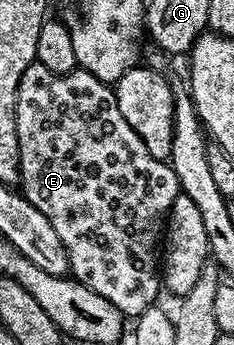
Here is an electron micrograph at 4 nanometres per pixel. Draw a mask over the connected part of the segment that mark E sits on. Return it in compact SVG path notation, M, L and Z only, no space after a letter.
M34 61L26 72L22 72L22 80L18 84L18 96L16 97L16 123L18 124L18 148L20 149L20 180L19 189L26 200L50 220L50 225L54 227L54 232L58 232L58 237L68 253L68 268L71 277L89 286L98 296L106 296L114 308L118 308L126 316L139 316L146 308L150 308L157 301L156 298L162 294L162 278L158 273L158 239L166 226L166 219L169 210L172 209L174 200L180 195L180 181L173 172L168 162L159 162L150 152L146 152L146 144L138 140L138 132L126 124L126 119L122 116L122 111L118 108L115 89L109 83L98 80L90 72L79 68L70 71L68 74L55 74L46 68L46 64Z

